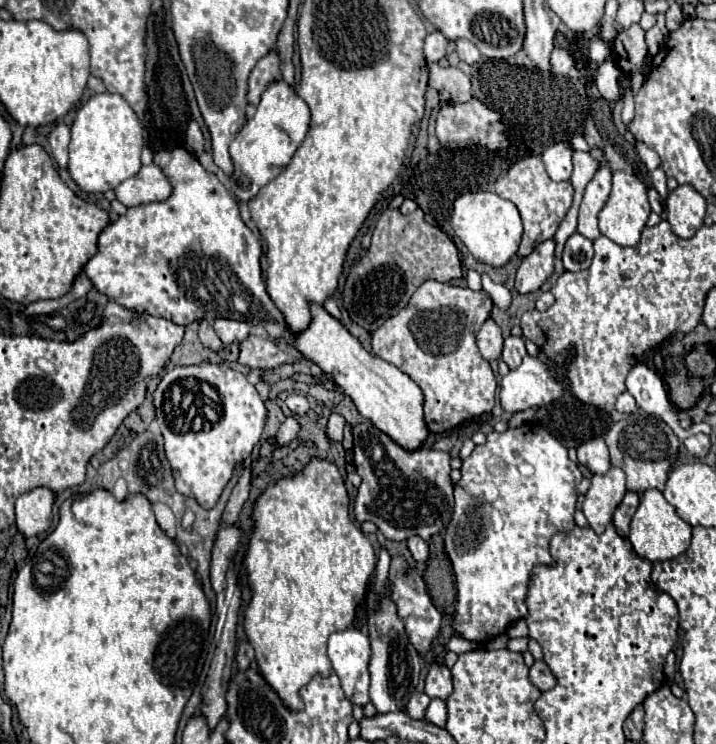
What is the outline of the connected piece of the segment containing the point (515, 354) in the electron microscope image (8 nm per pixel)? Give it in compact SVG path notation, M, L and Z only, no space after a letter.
M509 335L505 339L505 347L503 347L503 361L509 365L509 369L515 369L521 365L523 357L527 355L527 349L525 349L525 341L521 337L513 337Z

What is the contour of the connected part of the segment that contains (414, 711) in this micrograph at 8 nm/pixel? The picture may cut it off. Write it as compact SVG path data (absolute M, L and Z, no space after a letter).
M413 693L411 701L409 701L409 707L407 707L405 711L407 711L409 715L413 715L413 719L423 719L429 701L431 701L431 699L429 699L425 693Z

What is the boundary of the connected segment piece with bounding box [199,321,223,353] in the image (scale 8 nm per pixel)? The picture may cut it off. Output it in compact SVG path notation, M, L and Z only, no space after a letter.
M203 321L201 327L199 327L199 339L201 339L201 343L203 343L205 347L209 347L211 351L215 351L215 353L223 351L221 339L217 337L217 333L213 331L213 327L211 327L207 321Z

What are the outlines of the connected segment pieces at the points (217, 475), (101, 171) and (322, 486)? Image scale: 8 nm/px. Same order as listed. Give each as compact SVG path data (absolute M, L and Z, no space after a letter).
M201 363L189 367L173 367L167 371L159 387L153 391L153 403L161 433L165 437L165 455L173 467L177 491L187 497L195 497L201 507L211 509L231 479L233 469L253 453L253 447L261 439L267 417L261 397L241 371L229 367L223 371L215 363Z
M101 93L91 95L87 103L81 105L73 125L71 125L71 143L69 143L69 173L71 179L79 185L81 191L87 193L105 193L109 189L115 189L121 181L137 175L141 169L141 149L145 145L143 139L143 125L135 111L129 107L129 103L117 95L117 93Z
M311 459L303 473L281 479L269 487L257 499L253 507L253 519L255 531L243 561L249 573L253 599L245 609L243 625L247 639L255 649L255 659L263 679L279 695L287 709L301 711L303 701L297 693L315 675L327 677L331 673L327 639L331 633L343 631L353 623L355 609L365 597L377 557L363 531L351 523L347 489L337 467L329 461Z

